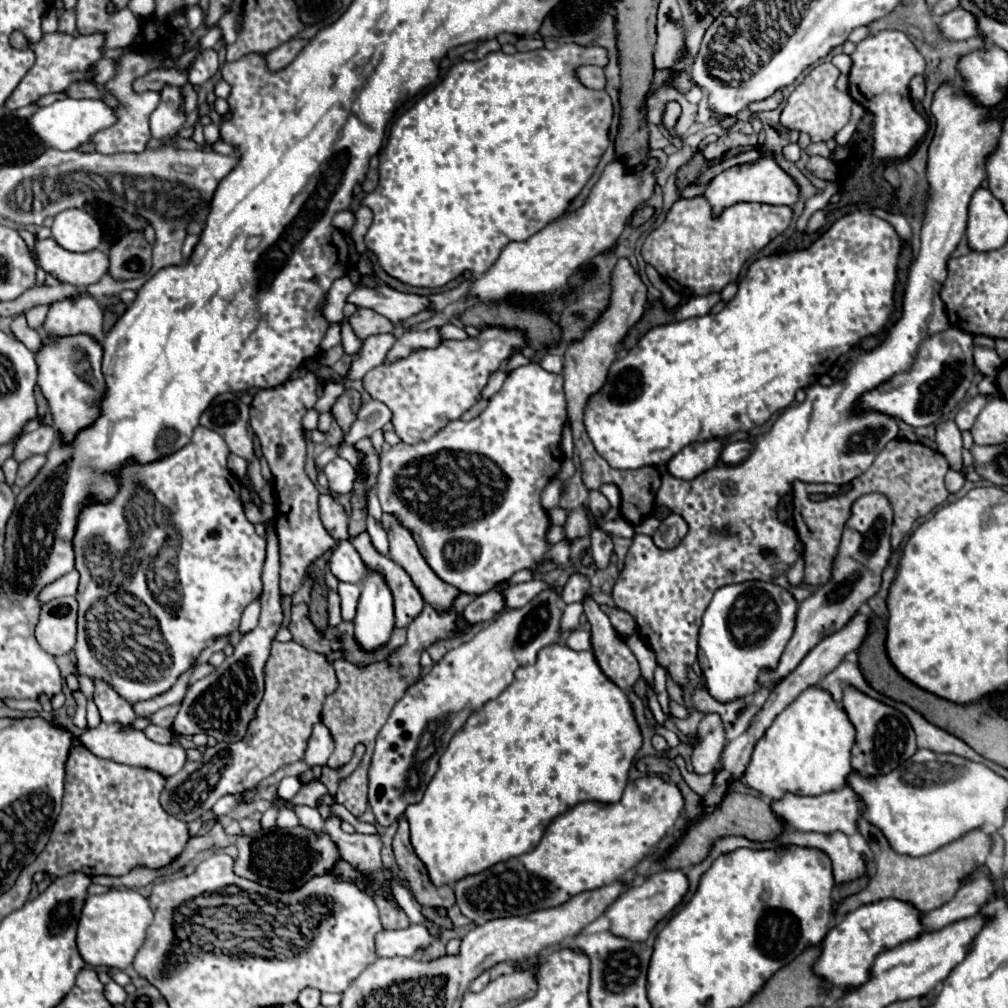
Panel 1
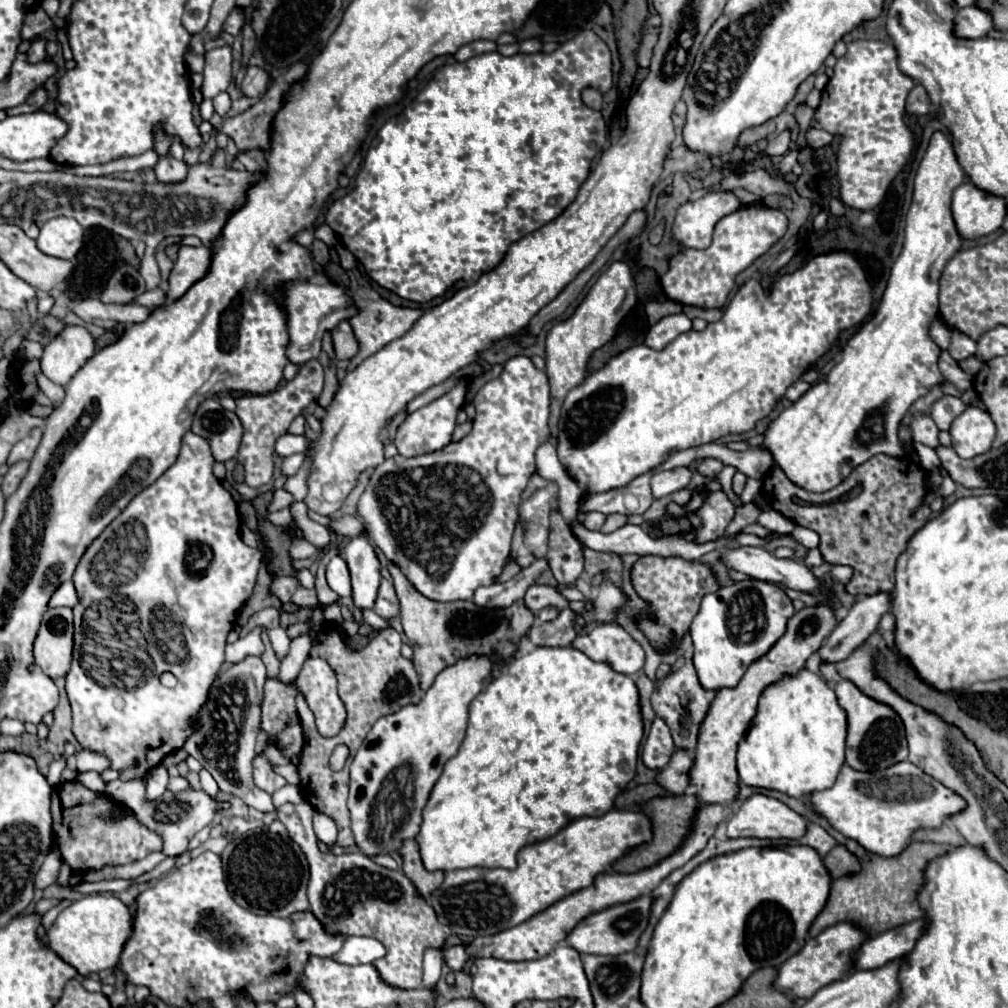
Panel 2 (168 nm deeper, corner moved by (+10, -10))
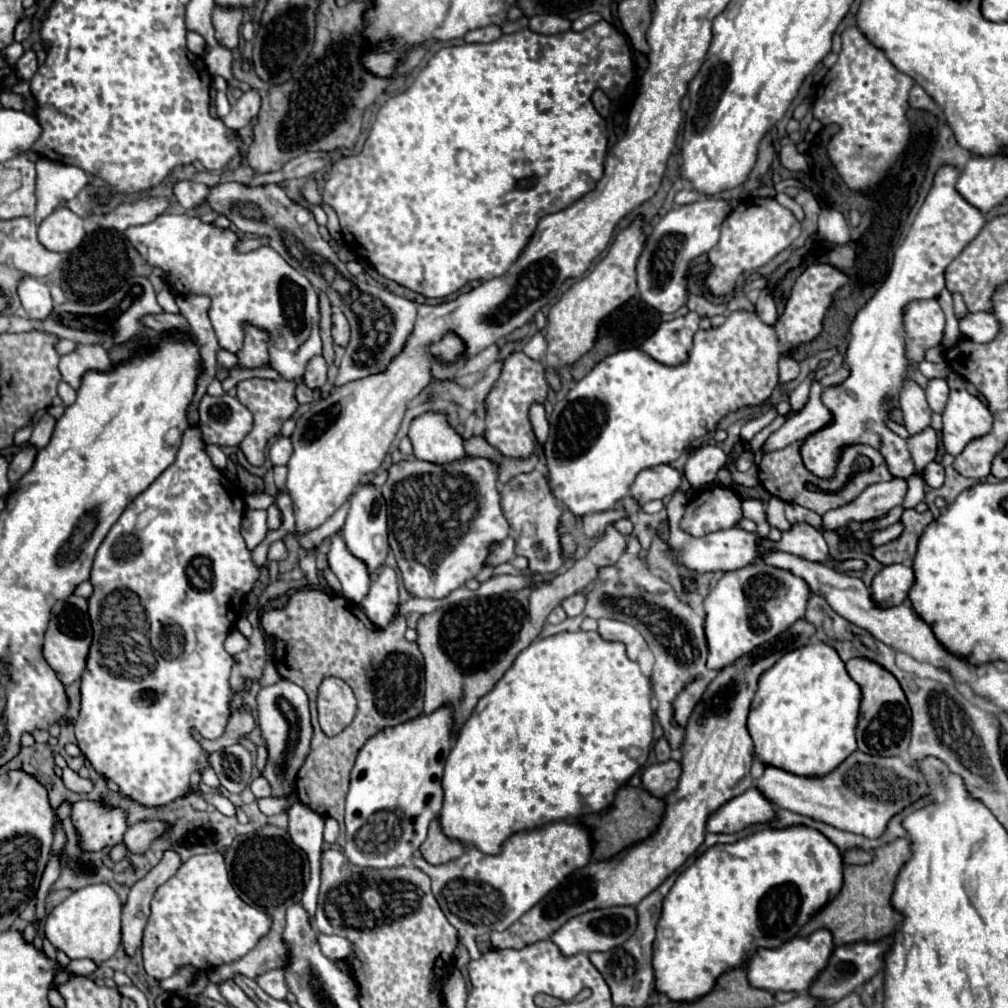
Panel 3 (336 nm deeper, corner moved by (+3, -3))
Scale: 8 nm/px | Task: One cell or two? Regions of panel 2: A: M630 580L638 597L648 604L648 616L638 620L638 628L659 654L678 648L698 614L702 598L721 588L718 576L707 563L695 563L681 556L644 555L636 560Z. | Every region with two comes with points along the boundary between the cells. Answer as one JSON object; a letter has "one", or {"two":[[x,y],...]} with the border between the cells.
{"A":"one"}

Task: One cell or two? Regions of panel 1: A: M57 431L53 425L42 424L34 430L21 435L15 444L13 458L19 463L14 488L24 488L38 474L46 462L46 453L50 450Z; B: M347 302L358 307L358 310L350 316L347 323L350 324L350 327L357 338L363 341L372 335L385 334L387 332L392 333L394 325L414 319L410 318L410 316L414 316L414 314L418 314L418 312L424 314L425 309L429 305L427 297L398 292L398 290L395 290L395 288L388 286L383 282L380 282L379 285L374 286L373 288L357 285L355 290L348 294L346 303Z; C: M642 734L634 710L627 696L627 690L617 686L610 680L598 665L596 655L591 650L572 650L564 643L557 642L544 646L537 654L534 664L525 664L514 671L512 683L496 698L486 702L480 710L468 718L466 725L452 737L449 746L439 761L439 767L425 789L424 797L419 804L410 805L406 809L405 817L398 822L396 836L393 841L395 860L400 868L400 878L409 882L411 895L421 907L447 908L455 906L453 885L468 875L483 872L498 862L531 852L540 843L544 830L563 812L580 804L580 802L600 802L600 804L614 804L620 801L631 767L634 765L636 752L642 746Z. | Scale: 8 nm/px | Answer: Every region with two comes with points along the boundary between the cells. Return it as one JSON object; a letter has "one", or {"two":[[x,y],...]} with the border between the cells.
{"A":{"two":[[45,455],[30,455],[18,462]]},"B":{"two":[[358,307],[373,309],[395,324]]},"C":{"two":[[405,816],[410,843],[426,869],[429,879],[435,885],[446,884],[452,887]]}}

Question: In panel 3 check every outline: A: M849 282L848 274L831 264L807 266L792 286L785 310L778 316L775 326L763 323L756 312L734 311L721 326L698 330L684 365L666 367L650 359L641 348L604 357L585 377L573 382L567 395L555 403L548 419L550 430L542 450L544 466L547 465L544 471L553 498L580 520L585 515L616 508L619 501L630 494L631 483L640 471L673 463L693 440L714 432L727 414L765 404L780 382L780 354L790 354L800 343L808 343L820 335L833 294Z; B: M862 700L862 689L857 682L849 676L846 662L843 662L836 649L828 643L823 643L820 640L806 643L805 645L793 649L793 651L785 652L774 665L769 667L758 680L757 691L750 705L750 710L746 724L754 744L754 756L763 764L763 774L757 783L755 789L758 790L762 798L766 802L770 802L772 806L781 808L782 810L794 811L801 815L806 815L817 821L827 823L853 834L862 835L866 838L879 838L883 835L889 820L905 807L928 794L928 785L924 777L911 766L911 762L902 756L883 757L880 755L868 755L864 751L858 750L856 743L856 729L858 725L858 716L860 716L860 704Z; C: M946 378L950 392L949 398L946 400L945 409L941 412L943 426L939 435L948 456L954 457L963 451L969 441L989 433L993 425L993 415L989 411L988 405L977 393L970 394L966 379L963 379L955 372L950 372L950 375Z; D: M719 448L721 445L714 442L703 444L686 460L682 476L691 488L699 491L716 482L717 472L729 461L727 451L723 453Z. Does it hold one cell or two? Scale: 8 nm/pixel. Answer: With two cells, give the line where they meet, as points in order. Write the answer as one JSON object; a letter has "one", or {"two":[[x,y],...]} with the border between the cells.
{"A":"one","B":{"two":[[857,750],[848,754],[832,770],[821,775],[796,774],[771,763],[763,764]]},"C":"one","D":"one"}

